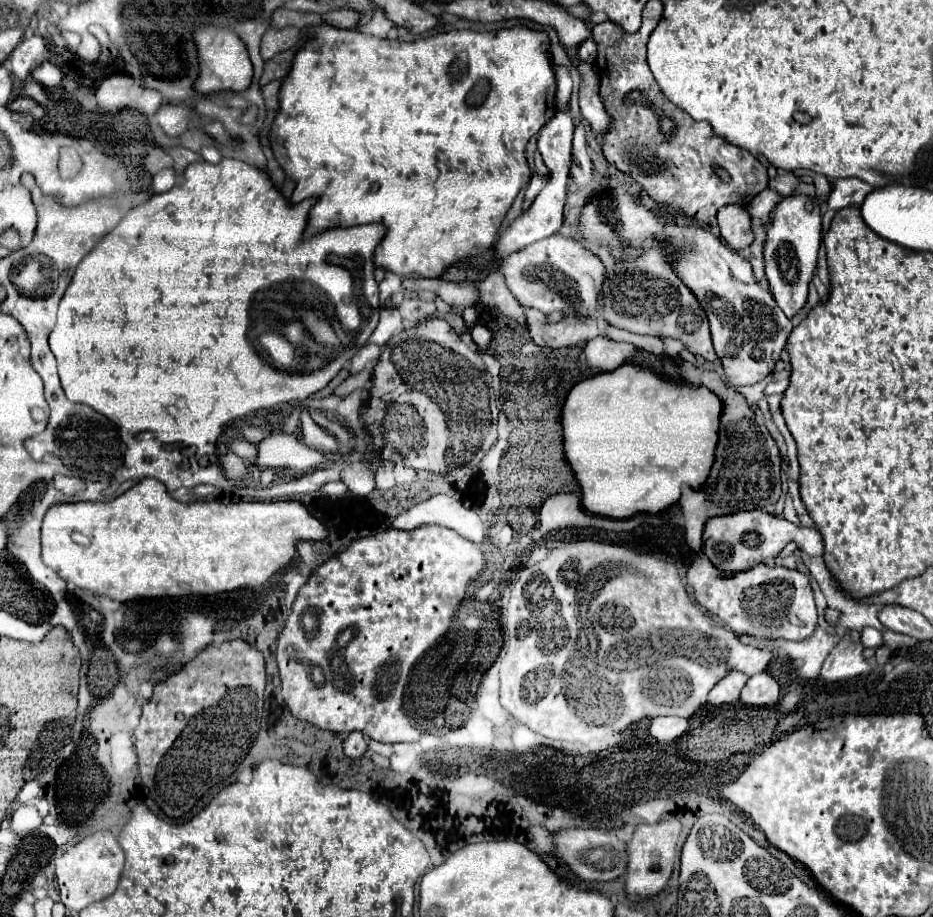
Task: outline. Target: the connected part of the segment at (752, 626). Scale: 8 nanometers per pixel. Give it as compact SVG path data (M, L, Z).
M700 551L690 565L686 579L696 593L696 601L736 635L748 633L754 637L782 637L798 641L816 629L818 613L814 591L810 587L808 575L800 573L798 569L760 563L748 571L730 573L716 569L712 561L708 561L708 557Z

